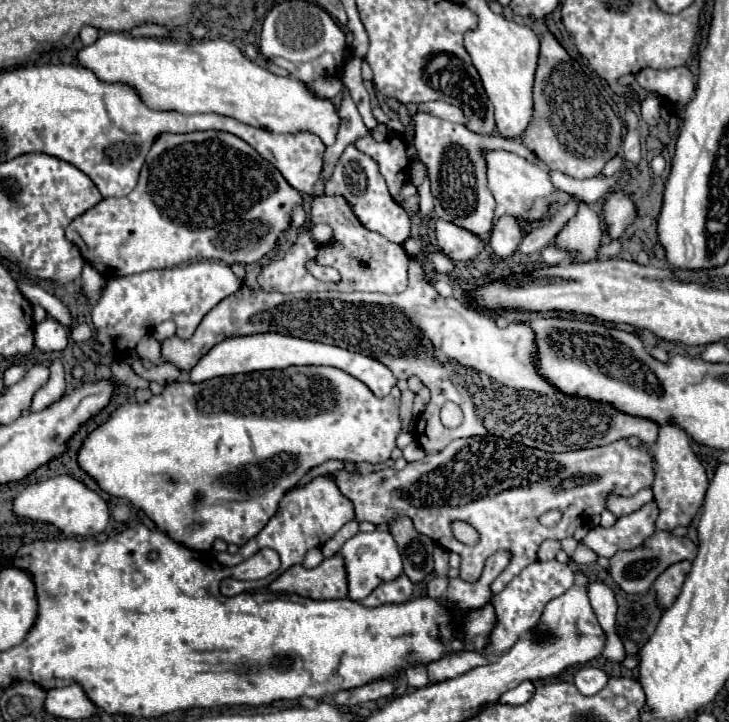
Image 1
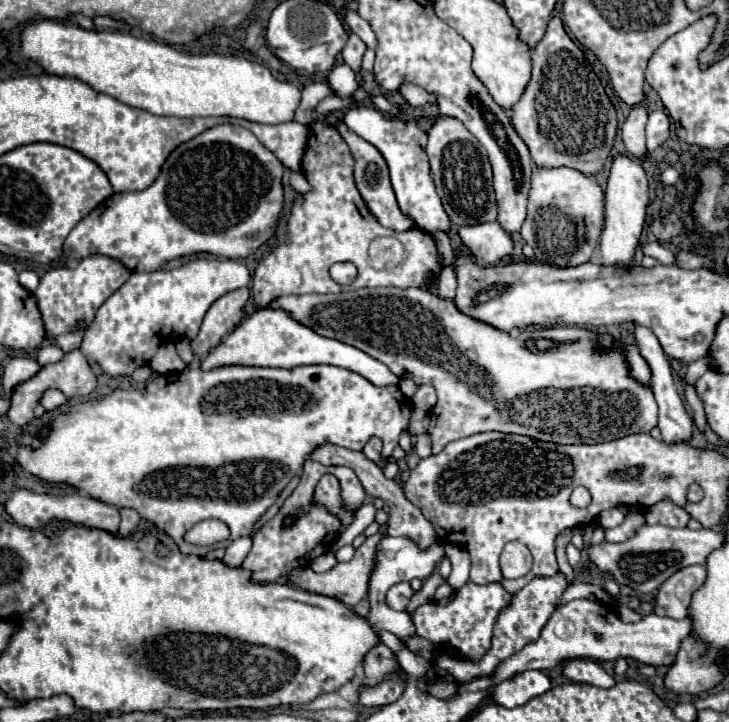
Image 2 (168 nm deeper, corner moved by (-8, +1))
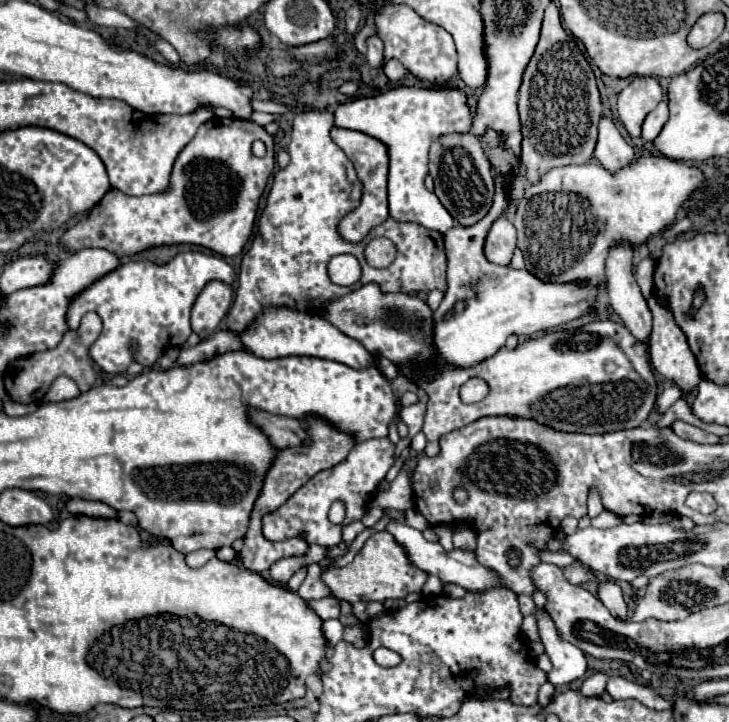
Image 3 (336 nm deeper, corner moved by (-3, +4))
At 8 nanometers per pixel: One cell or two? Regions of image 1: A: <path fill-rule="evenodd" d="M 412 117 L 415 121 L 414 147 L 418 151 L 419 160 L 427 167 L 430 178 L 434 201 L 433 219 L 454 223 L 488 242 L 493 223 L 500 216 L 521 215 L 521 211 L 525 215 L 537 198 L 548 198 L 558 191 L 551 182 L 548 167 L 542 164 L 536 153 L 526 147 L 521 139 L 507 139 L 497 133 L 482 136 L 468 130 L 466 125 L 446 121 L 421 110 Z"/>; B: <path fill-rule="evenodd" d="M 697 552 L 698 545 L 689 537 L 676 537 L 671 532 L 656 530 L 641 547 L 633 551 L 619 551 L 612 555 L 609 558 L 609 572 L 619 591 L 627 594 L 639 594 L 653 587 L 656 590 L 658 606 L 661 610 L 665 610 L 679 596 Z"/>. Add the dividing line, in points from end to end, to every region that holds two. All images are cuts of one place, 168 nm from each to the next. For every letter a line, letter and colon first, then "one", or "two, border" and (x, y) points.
A: two, border (542, 165), (505, 149), (490, 149), (482, 154), (486, 186), (495, 201), (495, 220)
B: two, border (691, 561), (684, 559), (673, 562), (653, 582), (653, 586)

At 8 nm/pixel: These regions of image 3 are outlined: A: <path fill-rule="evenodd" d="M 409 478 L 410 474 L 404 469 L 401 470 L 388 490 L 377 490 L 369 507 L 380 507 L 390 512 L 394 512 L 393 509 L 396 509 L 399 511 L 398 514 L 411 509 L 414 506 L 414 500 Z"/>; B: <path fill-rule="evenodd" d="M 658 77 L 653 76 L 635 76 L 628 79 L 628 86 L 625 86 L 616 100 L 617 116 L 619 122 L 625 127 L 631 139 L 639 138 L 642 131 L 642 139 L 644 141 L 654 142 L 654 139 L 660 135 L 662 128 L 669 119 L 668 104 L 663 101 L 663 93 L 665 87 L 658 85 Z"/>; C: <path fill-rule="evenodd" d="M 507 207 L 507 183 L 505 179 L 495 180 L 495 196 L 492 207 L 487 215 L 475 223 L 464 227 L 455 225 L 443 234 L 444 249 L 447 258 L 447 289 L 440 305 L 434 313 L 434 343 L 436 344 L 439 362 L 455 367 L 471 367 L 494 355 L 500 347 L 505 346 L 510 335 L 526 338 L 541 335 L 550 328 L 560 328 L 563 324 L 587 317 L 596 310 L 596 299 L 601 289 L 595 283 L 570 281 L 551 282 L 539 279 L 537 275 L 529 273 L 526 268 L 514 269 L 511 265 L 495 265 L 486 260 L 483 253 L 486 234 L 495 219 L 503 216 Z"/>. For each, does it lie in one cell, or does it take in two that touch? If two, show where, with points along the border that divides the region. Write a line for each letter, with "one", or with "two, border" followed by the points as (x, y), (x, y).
A: one
B: two, border (662, 101), (643, 119), (641, 130)
C: one

